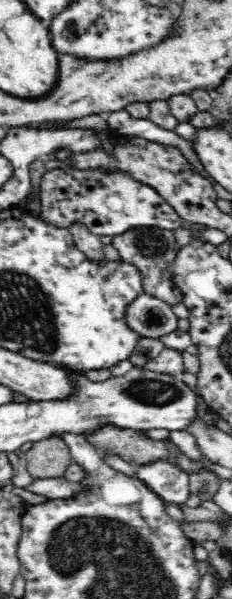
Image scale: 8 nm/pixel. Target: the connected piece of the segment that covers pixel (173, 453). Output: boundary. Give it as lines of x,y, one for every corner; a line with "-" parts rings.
109,426
95,433
94,436
86,436
86,439
101,453
114,450
119,458
128,463
137,463
137,466
143,466
158,459
167,459
167,461
173,459
187,474
192,471
202,471
202,469
206,471
200,463
194,463
185,457
170,439
164,442
148,440
144,432
118,430

